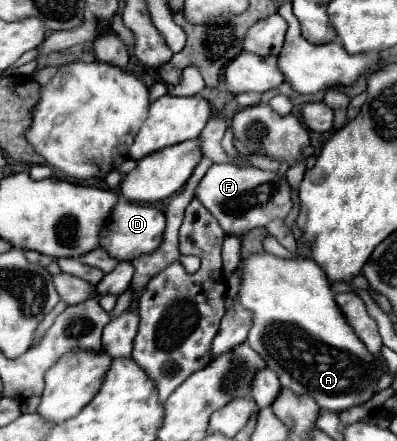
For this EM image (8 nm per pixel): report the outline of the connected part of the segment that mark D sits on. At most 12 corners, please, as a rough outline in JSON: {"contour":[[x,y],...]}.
{"contour":[[119,200],[101,248],[133,260],[159,246],[165,216]]}

